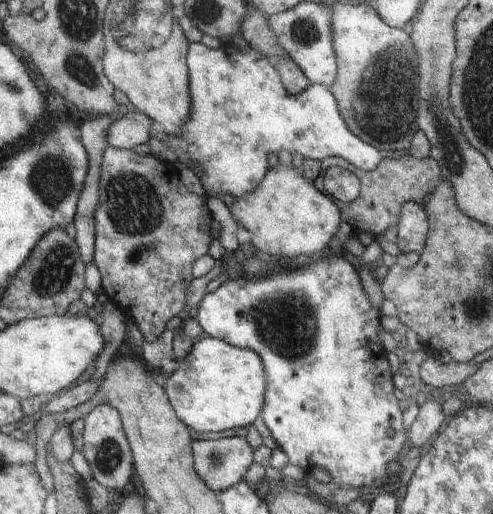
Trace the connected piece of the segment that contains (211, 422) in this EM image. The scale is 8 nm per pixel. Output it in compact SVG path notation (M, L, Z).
M201 336L179 368L168 375L166 394L178 418L196 432L249 427L265 406L266 373L262 359L216 337Z

